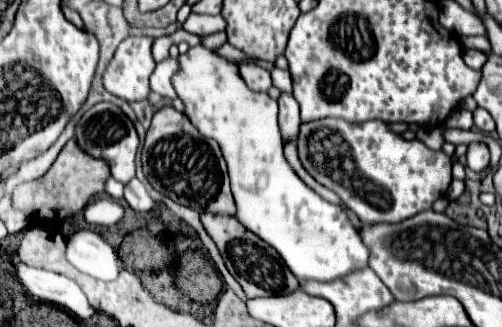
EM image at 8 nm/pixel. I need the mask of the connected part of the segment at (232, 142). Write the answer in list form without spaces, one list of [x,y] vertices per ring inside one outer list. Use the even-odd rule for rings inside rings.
[[[192,47],[192,49],[188,49],[188,53],[178,55],[178,71],[176,71],[176,75],[172,77],[172,85],[174,85],[174,91],[176,91],[178,99],[182,99],[184,109],[186,109],[184,113],[186,113],[186,117],[192,121],[192,125],[194,125],[202,135],[208,135],[208,137],[212,137],[214,141],[218,141],[218,145],[220,145],[220,149],[222,149],[222,155],[224,155],[224,159],[226,159],[226,163],[228,163],[230,181],[232,181],[232,195],[234,195],[236,209],[238,209],[238,211],[236,211],[238,221],[240,221],[246,229],[250,229],[252,233],[256,233],[262,241],[266,241],[268,245],[272,245],[272,247],[280,253],[280,257],[284,259],[284,263],[288,265],[288,269],[298,277],[300,283],[304,283],[304,281],[308,281],[308,279],[316,279],[316,281],[334,281],[334,279],[338,279],[338,277],[342,277],[342,275],[348,275],[350,271],[356,271],[356,269],[362,269],[362,267],[368,265],[368,249],[364,247],[364,243],[362,243],[358,231],[356,231],[356,229],[352,227],[352,223],[348,221],[346,213],[344,213],[338,205],[332,205],[332,203],[324,201],[318,193],[314,193],[314,191],[292,171],[292,167],[288,165],[288,161],[286,161],[286,157],[284,157],[284,153],[282,153],[282,137],[280,137],[280,127],[278,127],[278,103],[276,103],[268,93],[250,91],[248,85],[244,83],[244,79],[240,77],[238,65],[236,65],[234,61],[228,61],[228,59],[224,59],[224,57],[220,57],[220,55],[212,53],[212,51],[208,51],[208,49],[204,49],[204,47]]]

